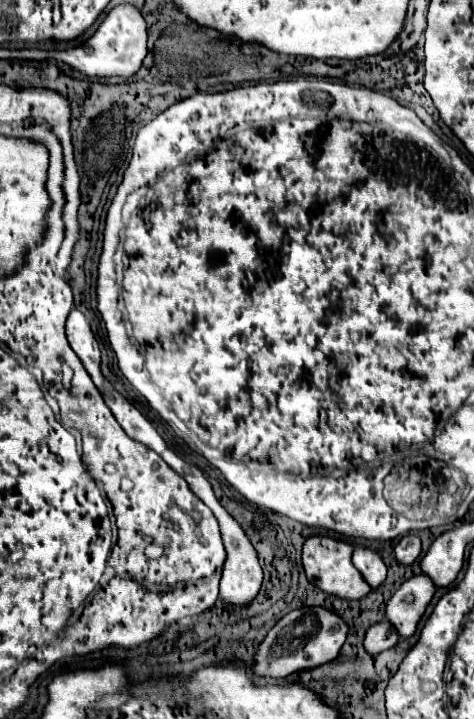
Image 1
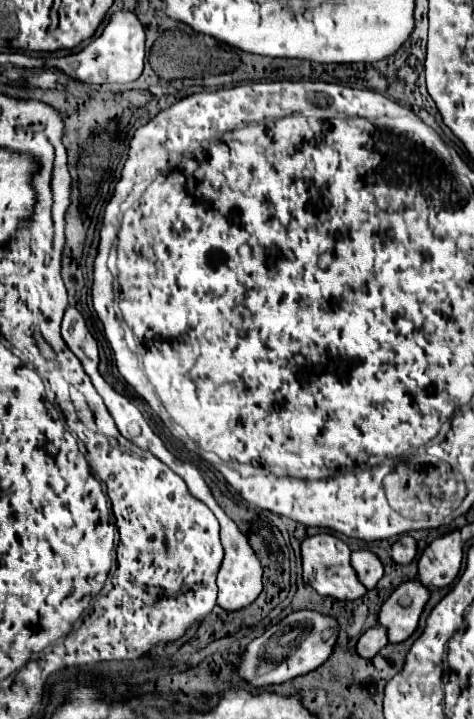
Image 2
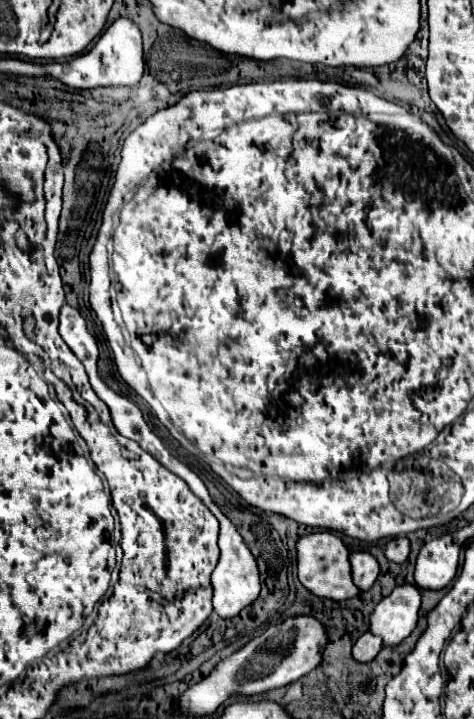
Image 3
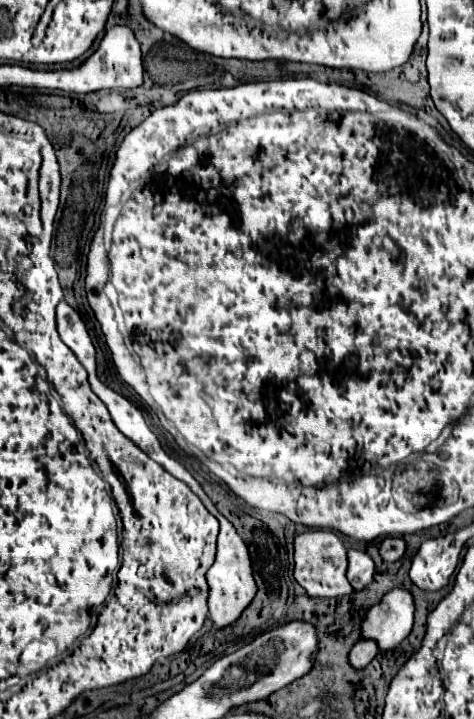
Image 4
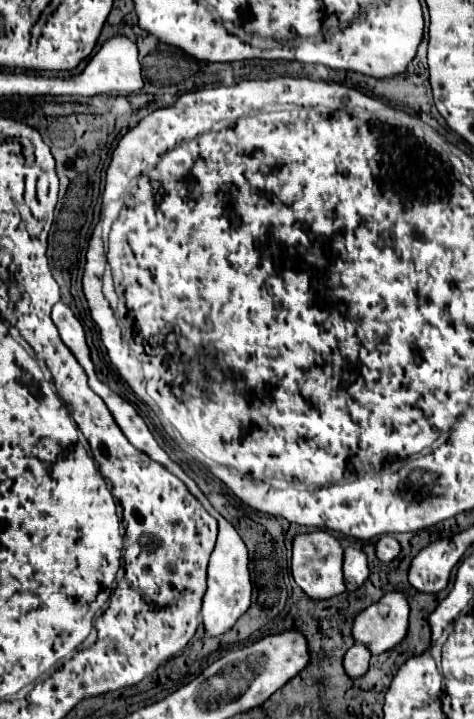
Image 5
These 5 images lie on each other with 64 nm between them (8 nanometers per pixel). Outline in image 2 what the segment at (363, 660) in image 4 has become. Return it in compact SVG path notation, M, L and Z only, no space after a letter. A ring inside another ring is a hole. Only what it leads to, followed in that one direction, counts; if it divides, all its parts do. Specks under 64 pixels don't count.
M374 626L362 634L362 638L356 644L356 650L364 658L374 658L388 642L388 630L384 626Z

